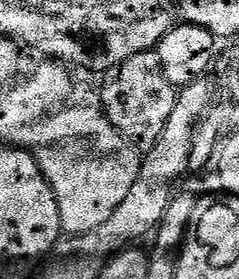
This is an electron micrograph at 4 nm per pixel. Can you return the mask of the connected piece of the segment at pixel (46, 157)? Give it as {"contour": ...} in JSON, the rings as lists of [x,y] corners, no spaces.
{"contour":[[[67,105],[49,118],[42,119],[37,126],[29,127],[24,134],[25,149],[34,155],[40,172],[48,180],[56,196],[62,229],[70,236],[87,234],[100,228],[100,224],[104,224],[104,220],[108,220],[108,216],[112,216],[112,212],[116,212],[116,208],[124,204],[124,196],[132,192],[132,184],[136,184],[136,176],[142,167],[139,151],[124,141],[116,128],[112,128],[112,124],[97,105],[74,105]]]}

